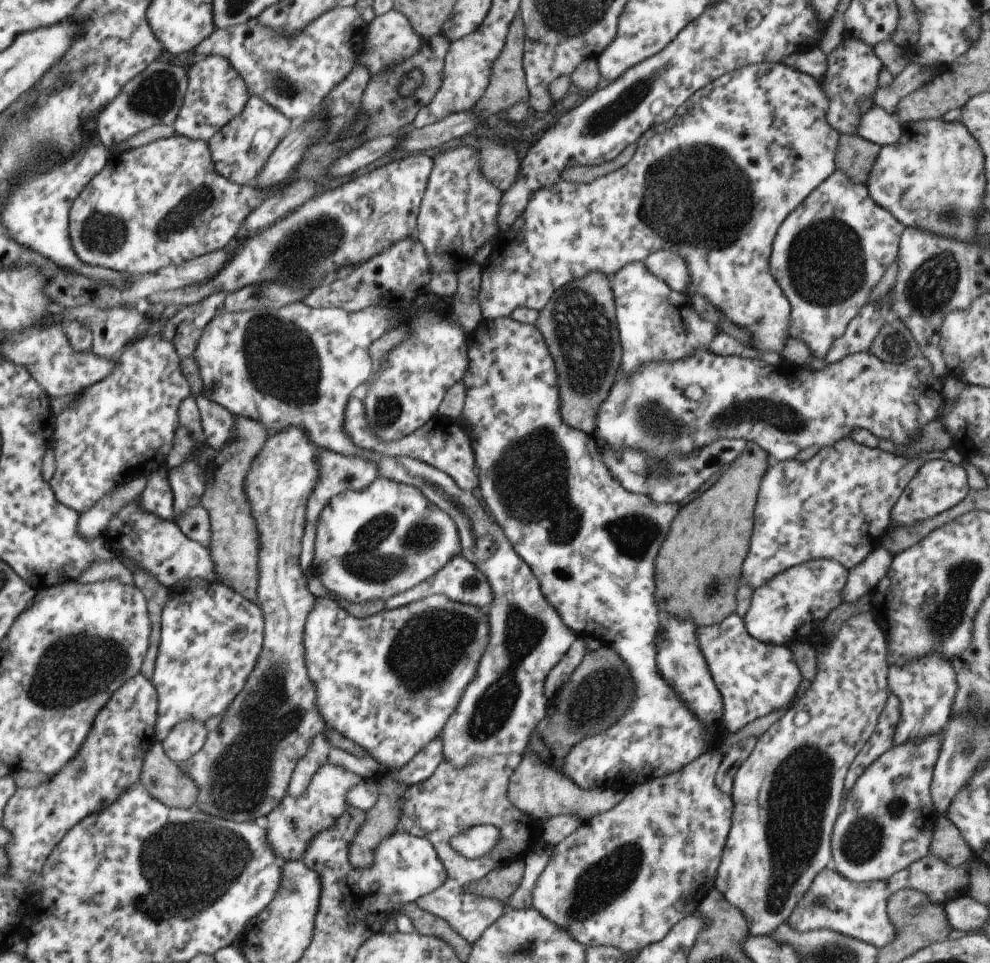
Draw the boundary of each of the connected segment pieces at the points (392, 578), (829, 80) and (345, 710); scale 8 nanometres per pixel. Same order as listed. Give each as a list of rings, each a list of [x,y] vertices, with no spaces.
[[[375,476],[363,490],[346,490],[336,494],[320,512],[314,538],[314,555],[310,570],[334,596],[346,602],[364,603],[388,600],[406,592],[440,571],[454,556],[461,555],[461,542],[452,518],[426,499],[412,485]]]
[[[855,37],[845,38],[838,48],[834,48],[827,55],[827,62],[828,70],[820,83],[830,102],[826,121],[839,134],[856,135],[860,118],[864,116],[864,112],[868,112],[872,106],[875,106],[872,96],[879,88],[878,74],[883,65],[876,56],[874,48],[864,44],[864,40],[858,40]]]
[[[434,594],[434,596],[428,596],[421,600],[413,601],[411,604],[400,606],[400,608],[384,609],[378,614],[372,614],[372,616],[362,619],[350,615],[347,610],[339,606],[336,600],[330,600],[330,598],[320,600],[320,598],[316,598],[316,604],[314,604],[312,612],[308,614],[308,620],[306,620],[304,626],[304,649],[306,650],[308,675],[310,680],[316,684],[316,706],[318,706],[318,712],[324,716],[327,729],[336,730],[342,736],[346,736],[348,740],[356,742],[367,757],[378,760],[378,763],[384,765],[387,771],[403,768],[418,752],[428,746],[434,738],[441,736],[441,731],[444,729],[446,722],[458,708],[458,704],[460,704],[460,700],[464,696],[464,690],[476,678],[480,658],[484,656],[489,640],[490,626],[488,626],[487,612],[476,608],[476,606],[454,602],[444,594]]]

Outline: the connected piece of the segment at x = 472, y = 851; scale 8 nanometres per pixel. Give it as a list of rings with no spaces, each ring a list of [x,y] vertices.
[[[490,825],[468,828],[468,832],[462,832],[452,838],[452,848],[460,852],[464,858],[472,859],[484,856],[486,852],[492,852],[496,844],[500,842],[500,832]]]

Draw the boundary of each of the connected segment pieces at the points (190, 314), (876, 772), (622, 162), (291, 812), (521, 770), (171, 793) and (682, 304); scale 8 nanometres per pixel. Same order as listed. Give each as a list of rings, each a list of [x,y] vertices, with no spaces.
[[[224,290],[214,292],[207,299],[200,300],[200,303],[182,308],[166,322],[164,333],[161,335],[164,336],[164,340],[172,340],[172,344],[176,344],[182,358],[194,354],[204,328],[216,316],[227,294]]]
[[[942,733],[920,742],[893,746],[868,766],[850,788],[832,834],[831,866],[856,883],[886,880],[929,856],[940,814],[930,794]]]
[[[636,143],[630,144],[627,148],[624,148],[624,151],[617,158],[614,158],[612,161],[605,162],[600,166],[570,166],[570,168],[566,168],[566,170],[562,170],[562,172],[560,172],[560,179],[572,183],[591,183],[597,178],[600,178],[600,176],[606,176],[606,174],[615,172],[622,168],[622,166],[626,166],[635,154],[636,148]]]
[[[331,761],[320,764],[320,768],[314,772],[308,788],[300,796],[286,794],[281,804],[268,814],[268,844],[272,852],[284,863],[288,861],[303,860],[304,852],[312,840],[324,830],[334,828],[336,820],[344,815],[350,808],[348,804],[348,792],[364,782],[365,779],[354,772],[350,772],[344,766],[338,766]]]
[[[524,752],[519,768],[512,774],[507,791],[508,800],[515,808],[526,812],[534,820],[544,823],[560,814],[572,814],[580,820],[588,821],[611,810],[624,799],[625,792],[610,789],[583,790],[578,788],[572,780],[568,780],[562,773],[551,768],[533,752]]]
[[[156,741],[151,751],[147,753],[139,780],[145,781],[147,788],[151,790],[151,794],[156,800],[163,801],[171,808],[191,809],[201,795],[199,785],[192,780],[192,776],[188,776],[188,772],[184,772],[182,765],[167,756],[167,752],[160,741]]]
[[[643,261],[626,264],[612,276],[610,282],[623,350],[620,369],[626,376],[632,376],[632,372],[644,364],[674,364],[692,356],[698,348],[709,349],[712,340],[716,340],[722,332],[714,322],[698,316],[698,310],[694,310],[686,293],[675,292],[664,280],[658,280],[658,276],[648,272]]]

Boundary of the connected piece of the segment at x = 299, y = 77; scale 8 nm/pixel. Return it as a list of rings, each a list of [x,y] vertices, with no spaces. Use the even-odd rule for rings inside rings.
[[[356,6],[332,8],[320,14],[298,36],[286,36],[260,24],[258,18],[217,29],[195,49],[202,56],[222,56],[243,76],[252,94],[282,112],[292,122],[310,118],[340,80],[352,72],[364,51],[369,23]]]

